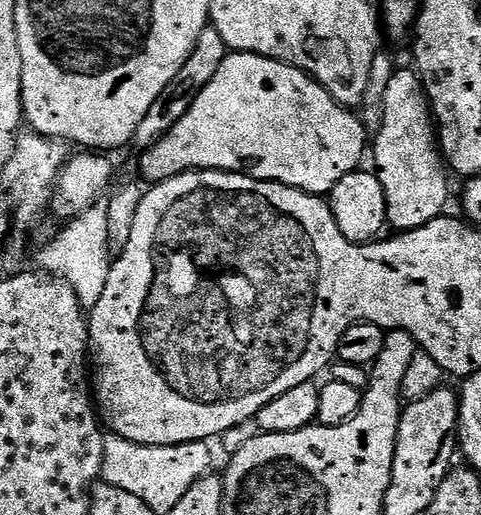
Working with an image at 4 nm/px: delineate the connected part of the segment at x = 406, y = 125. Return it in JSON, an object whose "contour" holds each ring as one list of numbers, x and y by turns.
{"contour":[[396,69,386,89,384,102,384,120,381,130,373,139,373,154,375,150,374,173,381,180,381,188,385,192,387,201,387,226,395,232,404,230,416,230,429,220,440,217,447,206,447,174,448,167,439,149,437,141,437,126,433,121,431,103,427,100,427,94,423,91,423,81,414,69]]}

